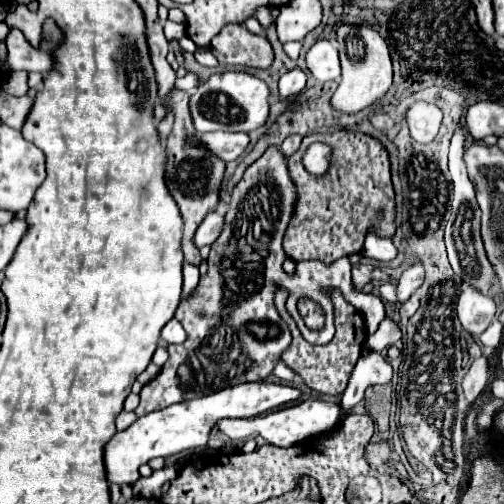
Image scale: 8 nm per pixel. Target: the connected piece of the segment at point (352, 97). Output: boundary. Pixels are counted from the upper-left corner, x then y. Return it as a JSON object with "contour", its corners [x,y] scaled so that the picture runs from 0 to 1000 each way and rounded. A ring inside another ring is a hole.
{"contour":[[[677,46],[669,50],[669,81],[673,81],[673,113],[677,113],[677,161],[673,173],[657,196],[661,216],[673,216],[681,224],[708,224],[732,208],[740,208],[748,196],[756,196],[776,165],[780,165],[780,141],[776,141],[776,113],[764,77],[728,50],[696,50]],[[716,81],[724,93],[724,109],[716,113]]]}

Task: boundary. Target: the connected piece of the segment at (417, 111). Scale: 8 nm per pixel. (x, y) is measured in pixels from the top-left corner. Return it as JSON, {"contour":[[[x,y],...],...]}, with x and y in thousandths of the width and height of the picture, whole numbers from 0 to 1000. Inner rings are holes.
{"contour":[[[823,204],[808,220],[808,244],[815,256],[815,272],[827,284],[855,284],[871,260],[879,224],[871,212],[855,204]]]}

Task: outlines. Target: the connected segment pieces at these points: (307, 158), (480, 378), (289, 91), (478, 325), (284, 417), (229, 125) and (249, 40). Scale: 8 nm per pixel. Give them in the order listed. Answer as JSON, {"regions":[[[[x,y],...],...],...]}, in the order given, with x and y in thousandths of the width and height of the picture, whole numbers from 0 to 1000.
{"regions":[[[[621,284],[613,292],[613,300],[605,300],[601,308],[601,323],[605,335],[613,335],[617,347],[645,347],[645,339],[653,339],[653,323],[661,315],[661,292],[649,292],[649,284]]],[[[950,708],[938,716],[935,732],[927,736],[927,744],[919,748],[919,776],[923,776],[923,788],[931,800],[938,800],[954,780],[958,772],[966,768],[970,760],[970,736],[966,736],[966,712],[962,708]]],[[[593,133],[569,141],[554,157],[554,192],[573,192],[573,188],[597,185],[605,177],[605,161],[609,161],[609,153],[605,153],[605,145]]],[[[927,565],[907,593],[907,629],[938,669],[950,669],[982,629],[982,597]]],[[[609,792],[593,804],[565,808],[558,815],[538,815],[522,823],[494,831],[440,831],[431,839],[431,847],[456,869],[494,869],[500,863],[514,861],[530,879],[550,883],[550,887],[577,887],[589,883],[613,867],[629,867],[649,859],[669,831],[677,827],[677,808],[653,796],[637,792]]],[[[478,141],[419,149],[379,188],[375,216],[391,260],[486,260],[490,264],[526,244],[534,224],[534,177],[518,157]]],[[[446,50],[438,65],[419,81],[415,101],[442,129],[486,133],[534,133],[542,125],[542,97],[518,69],[502,69],[486,50]]]]}

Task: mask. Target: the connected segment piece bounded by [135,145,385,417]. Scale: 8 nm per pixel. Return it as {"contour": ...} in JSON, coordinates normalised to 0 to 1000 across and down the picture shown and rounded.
{"contour":[[[538,288],[502,327],[490,331],[478,359],[458,375],[446,450],[419,486],[411,518],[415,538],[399,550],[387,581],[359,597],[347,617],[347,633],[363,645],[371,673],[359,685],[331,688],[335,712],[319,728],[319,740],[284,764],[276,780],[280,800],[268,812],[272,827],[355,796],[419,784],[478,756],[526,752],[577,681],[577,661],[554,629],[542,597],[554,577],[554,562],[573,577],[569,617],[591,617],[589,601],[601,589],[645,613],[645,645],[633,657],[613,653],[601,629],[585,633],[597,665],[621,685],[641,685],[661,673],[661,601],[641,579],[651,573],[673,573],[681,589],[716,617],[730,663],[748,655],[748,645],[764,633],[764,601],[748,585],[712,581],[700,571],[692,510],[677,510],[657,524],[629,516],[597,518],[589,522],[585,546],[569,546],[558,534],[569,514],[558,478],[581,431],[585,403],[589,371],[581,355],[573,355],[565,308],[558,308],[550,288]]]}

